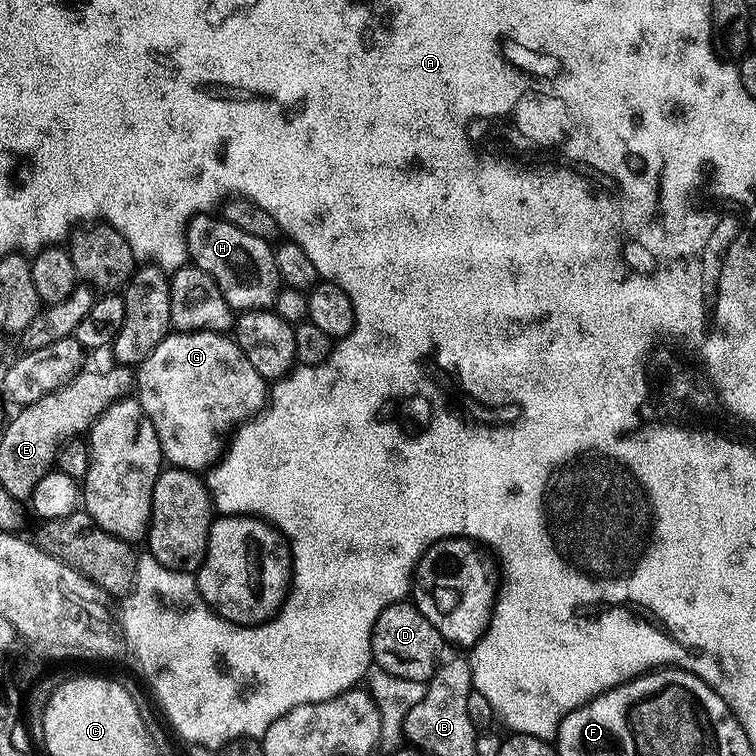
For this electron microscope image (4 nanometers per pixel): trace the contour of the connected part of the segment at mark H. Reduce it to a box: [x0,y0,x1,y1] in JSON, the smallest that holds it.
[186,214,282,310]

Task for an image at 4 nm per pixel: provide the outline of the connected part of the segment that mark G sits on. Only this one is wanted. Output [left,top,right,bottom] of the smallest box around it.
[134,330,270,474]

